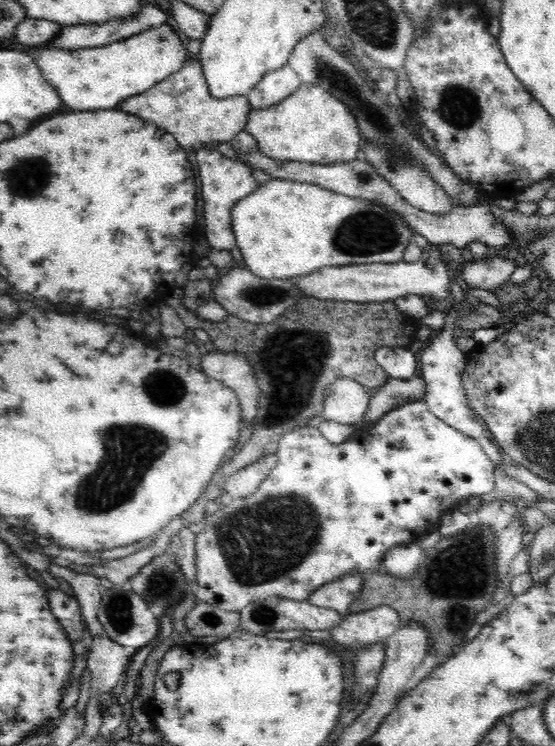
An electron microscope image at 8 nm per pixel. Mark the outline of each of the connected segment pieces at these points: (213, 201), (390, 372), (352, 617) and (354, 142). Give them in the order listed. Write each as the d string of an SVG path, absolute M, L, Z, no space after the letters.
M204 146L196 150L196 162L198 162L198 176L202 182L204 234L212 249L232 250L237 246L231 220L233 206L259 187L252 176L252 167L236 159L224 158L215 148Z
M382 347L375 352L375 360L389 378L410 378L418 368L417 353L409 347Z
M376 606L364 612L348 612L342 615L342 623L336 626L332 631L332 638L340 646L340 650L348 650L348 652L356 652L360 648L364 648L366 644L378 644L378 642L385 642L388 637L392 637L394 632L401 628L401 622L398 612L391 606Z
M318 85L301 88L279 104L264 110L251 110L245 131L258 141L258 151L276 160L294 160L331 165L356 159L360 149L360 131L356 117L346 104Z

